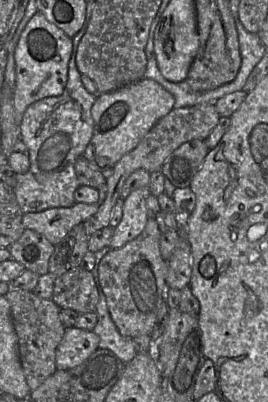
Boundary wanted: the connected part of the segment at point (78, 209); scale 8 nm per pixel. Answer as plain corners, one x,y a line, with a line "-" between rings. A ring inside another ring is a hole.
74,203
70,207
49,208
26,213
22,217
25,229
42,234
52,244
59,244
77,225
83,224
99,209
100,204

